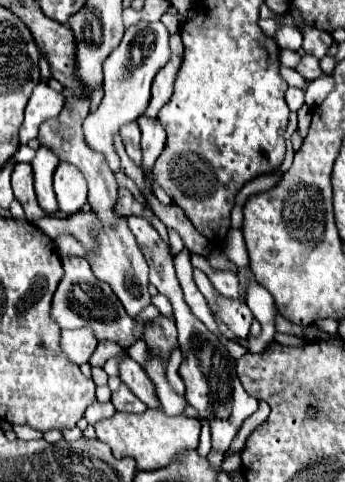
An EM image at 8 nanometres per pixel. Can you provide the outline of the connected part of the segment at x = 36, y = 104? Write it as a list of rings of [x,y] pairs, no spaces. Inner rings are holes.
[[[39,83],[33,89],[33,95],[25,109],[25,121],[19,131],[21,143],[25,145],[29,139],[35,139],[39,133],[39,125],[45,119],[57,117],[59,111],[63,109],[63,103],[65,103],[65,97],[61,93],[55,93],[51,87],[47,87],[47,83]]]

